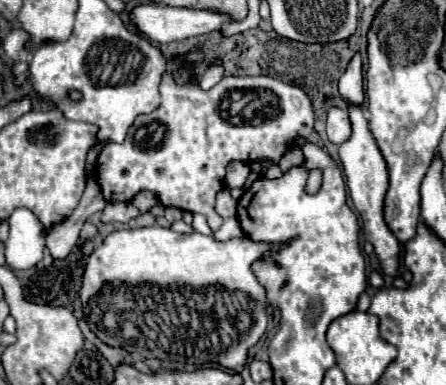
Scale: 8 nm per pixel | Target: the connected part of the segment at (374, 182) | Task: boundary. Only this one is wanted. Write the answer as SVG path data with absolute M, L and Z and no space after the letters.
M348 103L348 115L350 115L350 123L352 123L352 135L348 141L344 141L340 145L340 161L342 161L342 169L346 175L346 185L348 185L354 209L362 219L362 233L364 233L366 241L370 241L374 245L374 253L378 257L382 275L394 277L400 267L400 243L392 235L392 231L388 229L388 225L384 223L384 217L382 217L384 197L388 191L388 165L374 141L374 135L370 133L368 121L364 115L364 107Z

